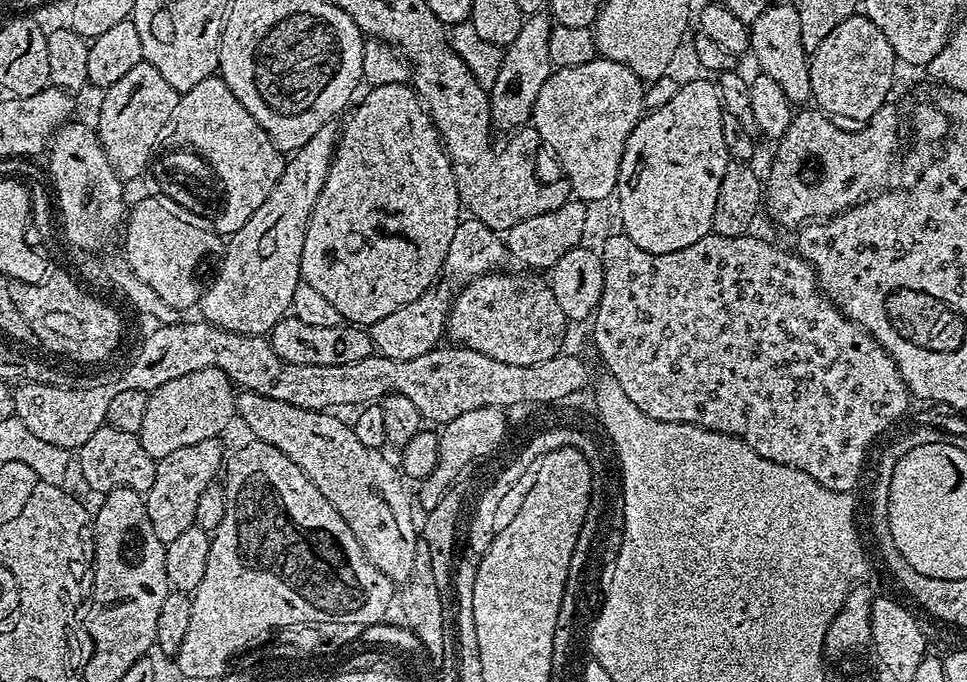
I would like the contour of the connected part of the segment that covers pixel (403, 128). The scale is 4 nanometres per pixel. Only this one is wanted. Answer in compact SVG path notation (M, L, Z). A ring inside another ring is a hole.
M377 84L367 90L369 92L364 97L362 97L363 95L359 97L360 105L358 105L358 100L355 107L343 117L343 120L345 119L344 128L342 124L338 132L336 153L332 155L332 165L328 171L328 177L318 194L318 202L310 214L310 222L306 226L306 242L302 242L302 262L300 263L303 283L309 284L340 315L337 317L357 326L369 326L378 322L386 314L391 314L394 310L418 298L438 280L443 270L443 260L446 258L450 242L453 241L454 230L458 229L462 219L460 195L448 151L444 149L444 143L440 141L440 131L429 118L424 103L416 97L415 88L408 84Z

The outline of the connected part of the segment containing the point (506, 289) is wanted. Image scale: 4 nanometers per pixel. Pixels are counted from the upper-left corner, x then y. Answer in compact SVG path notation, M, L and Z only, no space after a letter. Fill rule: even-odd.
M499 270L488 272L484 276L476 277L469 284L455 293L455 299L448 314L446 336L449 341L457 345L478 350L478 354L486 354L486 358L494 358L498 362L510 362L510 366L537 365L559 355L564 338L567 316L562 306L554 297L551 283L539 273L526 270L508 272Z

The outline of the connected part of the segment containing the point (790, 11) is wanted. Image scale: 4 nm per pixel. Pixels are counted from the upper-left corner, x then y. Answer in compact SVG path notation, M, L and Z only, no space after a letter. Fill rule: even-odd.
M774 2L762 10L762 14L758 14L758 18L750 25L750 52L756 55L756 64L760 67L757 69L778 82L779 89L793 106L804 106L812 100L808 69L810 53L802 46L802 22L798 18L795 3Z

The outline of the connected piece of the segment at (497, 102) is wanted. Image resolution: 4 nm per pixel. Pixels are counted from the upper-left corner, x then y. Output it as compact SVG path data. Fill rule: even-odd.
M544 12L525 16L522 30L518 30L518 37L505 47L499 72L488 88L492 125L497 131L512 132L531 121L538 90L542 90L546 78L550 78L554 70L550 58L550 34L553 27L554 21L551 15Z

